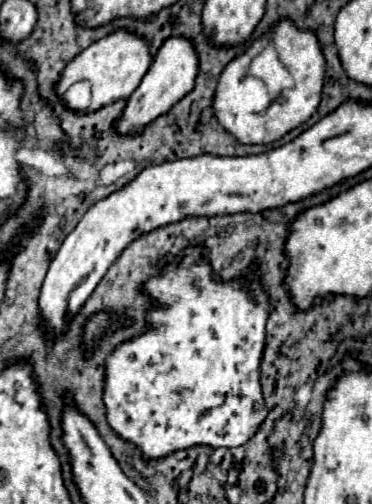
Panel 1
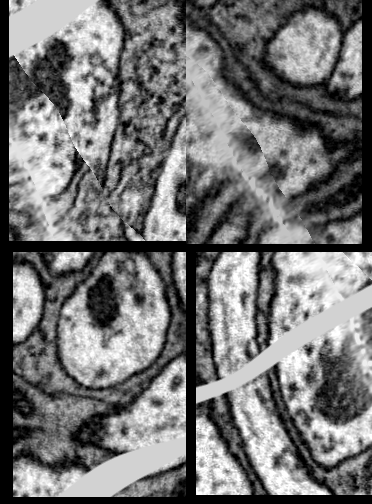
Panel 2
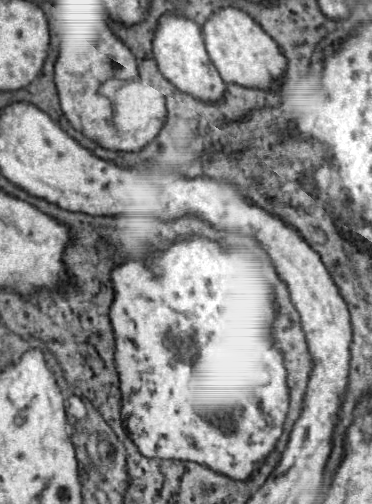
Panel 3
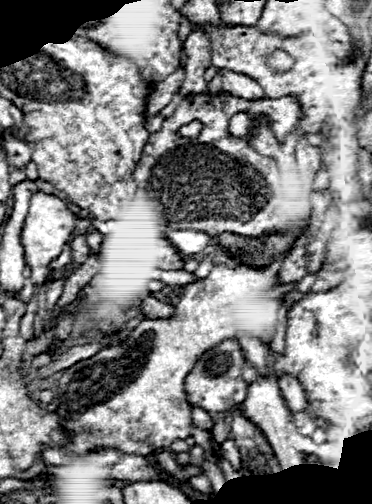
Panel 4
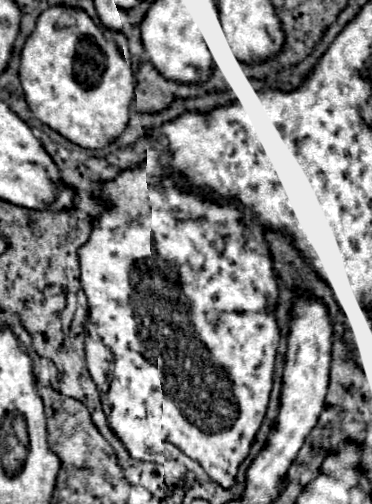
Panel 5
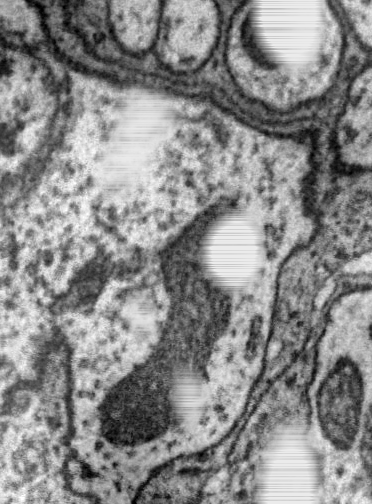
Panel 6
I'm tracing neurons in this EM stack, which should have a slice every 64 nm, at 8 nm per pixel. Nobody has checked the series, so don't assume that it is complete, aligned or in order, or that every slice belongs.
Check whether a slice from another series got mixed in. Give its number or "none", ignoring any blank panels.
4

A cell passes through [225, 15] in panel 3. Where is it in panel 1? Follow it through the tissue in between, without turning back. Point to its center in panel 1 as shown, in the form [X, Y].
[113, 66]

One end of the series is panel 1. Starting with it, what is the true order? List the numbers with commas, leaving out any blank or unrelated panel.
1, 3, 2, 5, 6

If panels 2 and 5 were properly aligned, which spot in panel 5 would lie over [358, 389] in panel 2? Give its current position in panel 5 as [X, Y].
[193, 399]

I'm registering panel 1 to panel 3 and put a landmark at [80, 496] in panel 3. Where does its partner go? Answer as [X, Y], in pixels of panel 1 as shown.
[304, 485]

